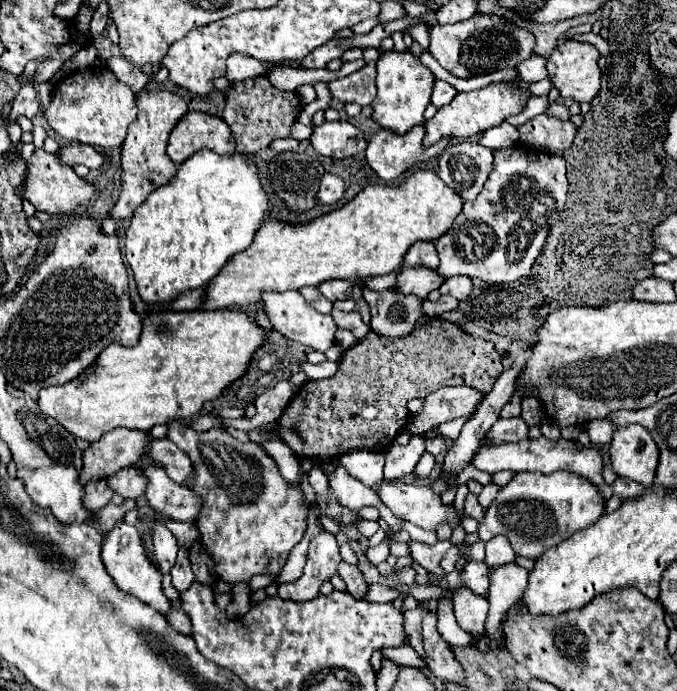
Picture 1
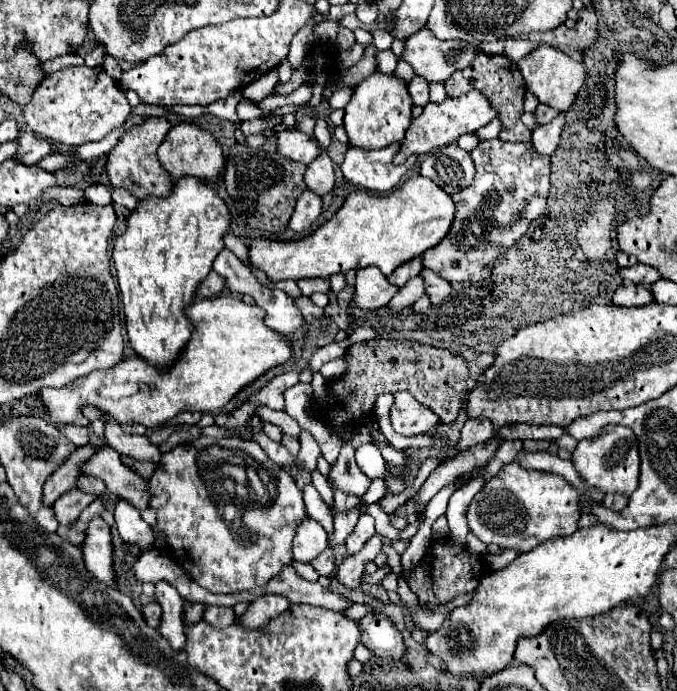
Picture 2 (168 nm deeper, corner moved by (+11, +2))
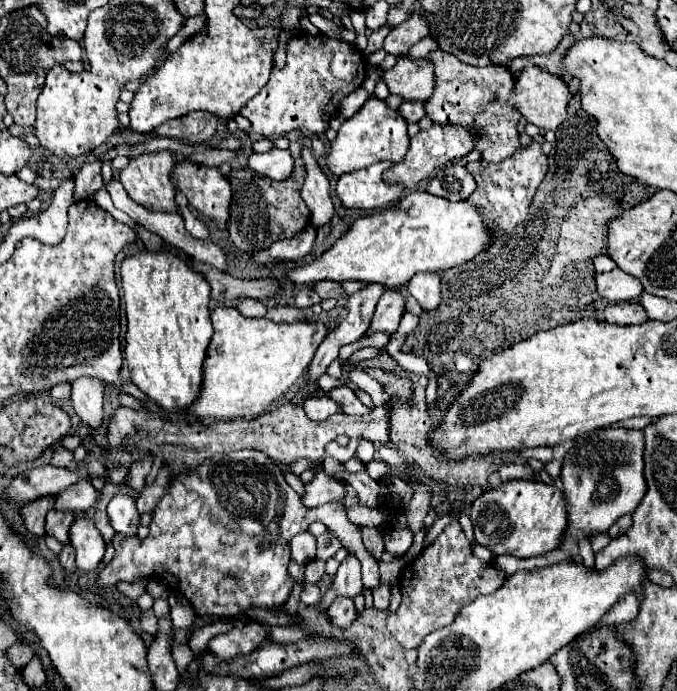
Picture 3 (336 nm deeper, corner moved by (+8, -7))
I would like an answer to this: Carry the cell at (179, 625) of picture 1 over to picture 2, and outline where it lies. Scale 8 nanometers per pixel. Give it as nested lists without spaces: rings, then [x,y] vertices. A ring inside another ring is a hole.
[[[150,602],[150,604],[142,606],[142,614],[144,614],[144,620],[148,620],[148,626],[158,628],[158,624],[160,624],[160,614],[162,614],[158,602]]]

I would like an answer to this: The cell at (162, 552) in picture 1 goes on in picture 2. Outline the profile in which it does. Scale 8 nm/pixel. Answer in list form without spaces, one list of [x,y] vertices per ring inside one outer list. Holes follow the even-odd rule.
[[[118,498],[114,506],[114,520],[116,520],[116,530],[124,542],[136,542],[142,546],[144,552],[150,550],[154,536],[152,528],[140,518],[140,510],[136,510],[130,502]]]

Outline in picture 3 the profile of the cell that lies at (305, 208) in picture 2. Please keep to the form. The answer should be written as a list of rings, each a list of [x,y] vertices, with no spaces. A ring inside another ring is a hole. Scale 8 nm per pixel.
[[[307,225],[299,235],[285,239],[285,241],[277,241],[269,249],[271,261],[273,263],[277,263],[277,261],[297,261],[297,259],[305,257],[315,243],[315,235],[317,235],[317,229],[313,225]]]

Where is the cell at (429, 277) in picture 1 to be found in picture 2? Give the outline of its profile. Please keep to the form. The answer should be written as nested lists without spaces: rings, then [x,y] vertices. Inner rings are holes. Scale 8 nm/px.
[[[366,266],[364,270],[356,270],[356,284],[354,284],[354,296],[348,308],[348,318],[352,322],[358,320],[352,312],[354,306],[360,310],[376,312],[378,308],[386,306],[396,292],[398,288],[392,286],[386,280],[386,276],[380,274],[380,270],[376,270],[376,266]]]

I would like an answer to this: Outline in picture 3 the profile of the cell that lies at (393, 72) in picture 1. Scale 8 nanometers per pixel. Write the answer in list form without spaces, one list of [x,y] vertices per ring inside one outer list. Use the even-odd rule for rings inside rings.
[[[371,95],[367,103],[341,125],[341,129],[337,131],[337,139],[331,141],[329,155],[327,155],[329,169],[335,175],[343,175],[343,173],[369,167],[371,163],[377,163],[377,161],[399,163],[409,149],[407,125],[409,123],[397,109],[389,109],[383,99],[377,99],[375,95]]]

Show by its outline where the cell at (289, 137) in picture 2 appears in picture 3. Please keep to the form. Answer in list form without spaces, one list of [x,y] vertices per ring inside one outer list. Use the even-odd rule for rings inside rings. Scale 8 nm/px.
[[[271,149],[267,153],[253,153],[249,169],[259,171],[271,179],[287,179],[295,169],[295,159],[289,149]]]

